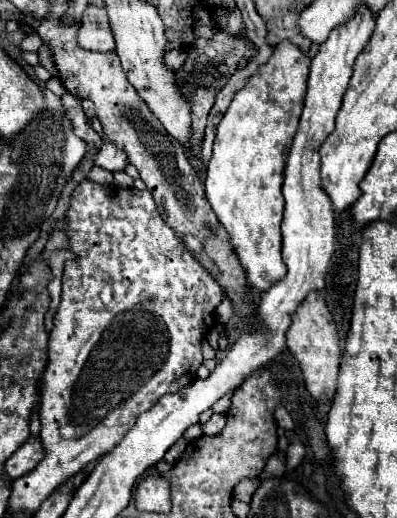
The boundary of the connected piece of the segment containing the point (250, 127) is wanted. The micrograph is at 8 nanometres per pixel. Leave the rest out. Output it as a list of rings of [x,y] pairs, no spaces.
[[[279,42],[269,62],[259,66],[259,72],[251,76],[245,88],[241,88],[235,94],[233,102],[223,114],[223,120],[219,122],[215,134],[213,156],[207,166],[207,176],[205,176],[207,200],[229,234],[229,242],[239,258],[239,264],[247,274],[247,284],[257,292],[269,290],[275,282],[279,282],[287,274],[287,266],[281,258],[281,220],[285,206],[285,200],[281,196],[281,184],[289,152],[287,148],[293,142],[293,136],[299,126],[299,116],[303,110],[307,74],[309,74],[309,58],[295,44]]]

